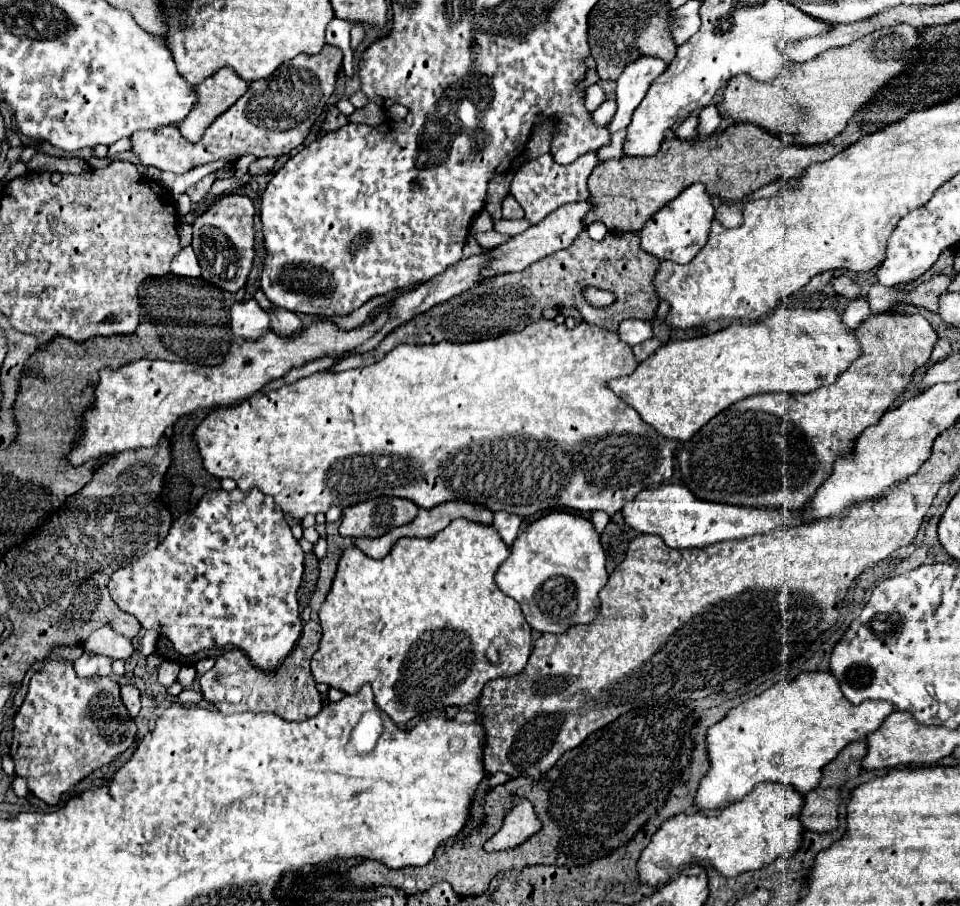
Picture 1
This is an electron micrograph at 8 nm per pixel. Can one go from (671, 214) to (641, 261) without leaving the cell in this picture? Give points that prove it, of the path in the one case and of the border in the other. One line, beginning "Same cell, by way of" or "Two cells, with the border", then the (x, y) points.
Two cells, with the border (638, 233), (641, 248), (645, 252), (648, 252), (649, 254), (655, 256), (655, 258), (658, 258), (660, 261)

